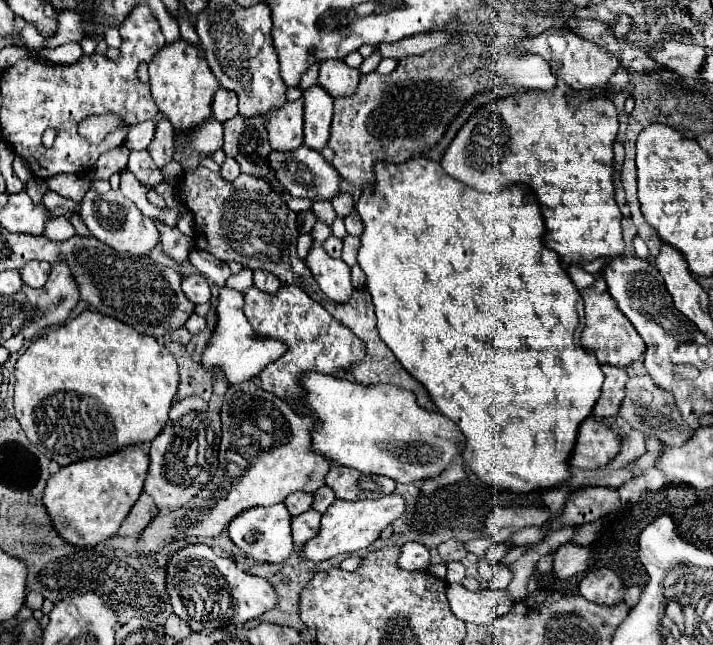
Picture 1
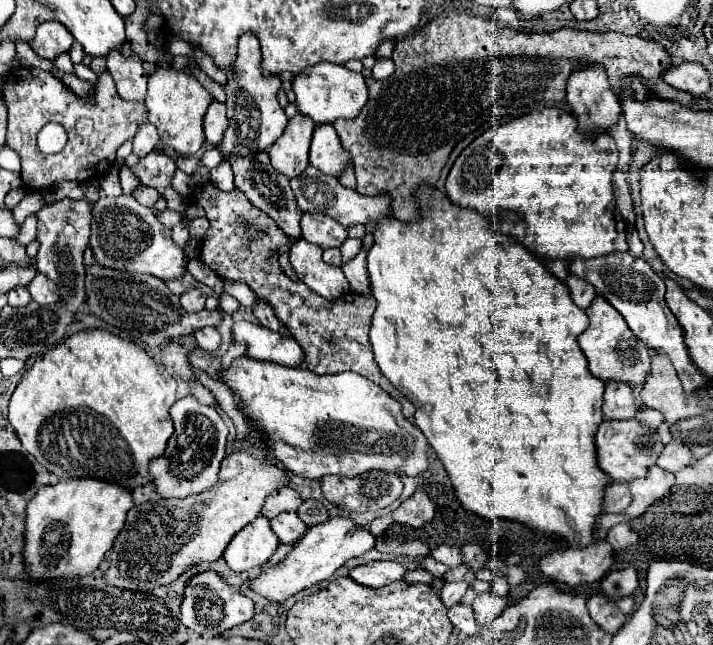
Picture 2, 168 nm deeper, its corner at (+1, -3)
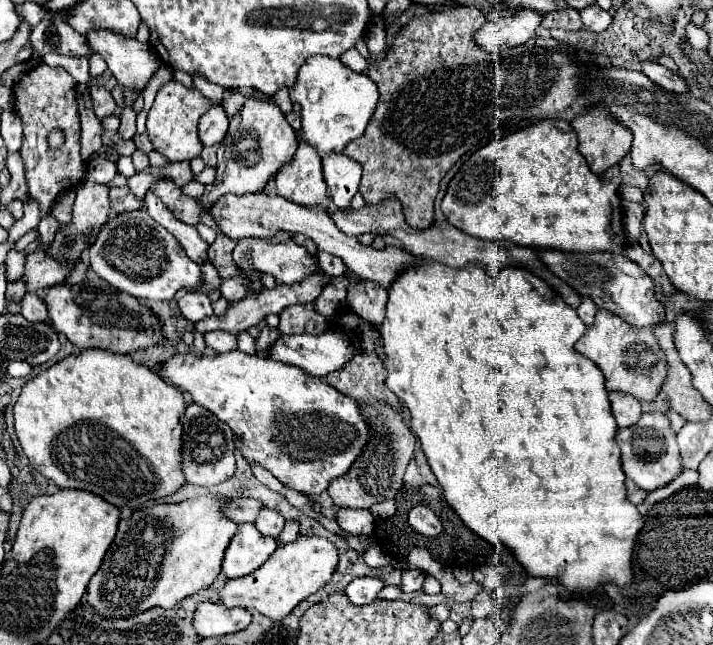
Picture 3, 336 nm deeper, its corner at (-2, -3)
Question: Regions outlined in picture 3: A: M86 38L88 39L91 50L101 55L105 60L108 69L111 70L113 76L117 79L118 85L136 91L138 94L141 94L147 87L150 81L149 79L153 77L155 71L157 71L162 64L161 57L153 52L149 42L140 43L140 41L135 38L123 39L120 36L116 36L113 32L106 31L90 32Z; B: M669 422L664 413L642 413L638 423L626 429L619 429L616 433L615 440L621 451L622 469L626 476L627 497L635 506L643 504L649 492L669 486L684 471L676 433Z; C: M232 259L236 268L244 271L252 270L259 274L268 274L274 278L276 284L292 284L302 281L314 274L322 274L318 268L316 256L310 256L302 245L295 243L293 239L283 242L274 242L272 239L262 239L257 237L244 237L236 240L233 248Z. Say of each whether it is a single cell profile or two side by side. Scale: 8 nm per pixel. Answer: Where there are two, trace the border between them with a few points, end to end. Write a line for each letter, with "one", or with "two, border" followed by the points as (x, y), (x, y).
A: one
B: two, border (626, 478), (632, 479), (648, 492)
C: one

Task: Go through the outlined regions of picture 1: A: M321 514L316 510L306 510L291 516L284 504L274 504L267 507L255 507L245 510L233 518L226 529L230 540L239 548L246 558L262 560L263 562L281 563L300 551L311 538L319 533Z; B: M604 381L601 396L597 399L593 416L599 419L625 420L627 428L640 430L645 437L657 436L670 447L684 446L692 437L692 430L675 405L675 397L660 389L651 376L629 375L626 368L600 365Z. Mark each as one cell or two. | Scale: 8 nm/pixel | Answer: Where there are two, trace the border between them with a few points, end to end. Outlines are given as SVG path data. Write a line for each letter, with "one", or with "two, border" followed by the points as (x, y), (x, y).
A: two, border (292, 517), (290, 519), (290, 533), (293, 547), (297, 551)
B: two, border (630, 375), (625, 382), (624, 397), (618, 411), (619, 418)

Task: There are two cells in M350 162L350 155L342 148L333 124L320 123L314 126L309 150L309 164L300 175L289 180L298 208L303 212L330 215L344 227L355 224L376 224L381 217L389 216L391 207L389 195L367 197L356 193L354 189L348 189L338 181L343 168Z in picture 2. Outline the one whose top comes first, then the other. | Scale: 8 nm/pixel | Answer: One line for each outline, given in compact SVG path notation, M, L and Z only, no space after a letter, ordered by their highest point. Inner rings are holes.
M320 123L314 126L309 150L309 165L338 178L343 168L351 162L344 151L333 124Z
M309 165L300 173L289 180L294 193L296 204L303 212L322 213L330 215L334 220L342 223L344 227L355 224L376 224L381 217L389 216L391 207L390 196L387 194L377 197L367 197L356 193L354 189L348 189L332 175L324 173Z

